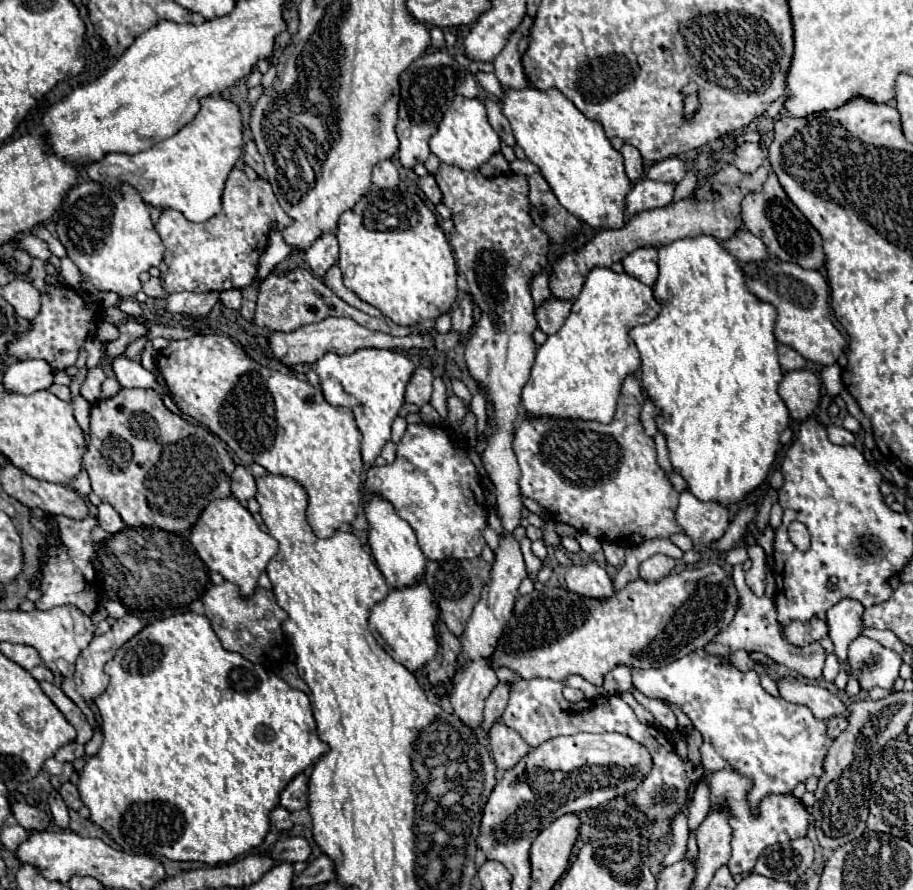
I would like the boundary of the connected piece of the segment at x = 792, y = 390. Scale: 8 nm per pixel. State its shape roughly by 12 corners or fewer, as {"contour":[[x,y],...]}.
{"contour":[[812,371],[784,373],[778,393],[792,419],[817,413],[820,379]]}

